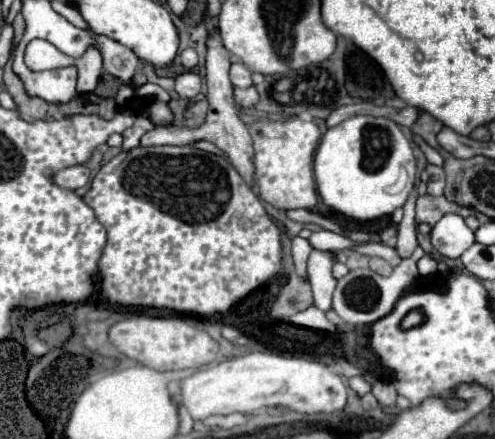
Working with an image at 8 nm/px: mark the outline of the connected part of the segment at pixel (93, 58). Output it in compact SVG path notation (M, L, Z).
M88 49L78 61L74 61L78 67L78 95L94 93L98 77L102 73L102 55L98 49Z

